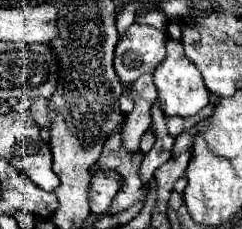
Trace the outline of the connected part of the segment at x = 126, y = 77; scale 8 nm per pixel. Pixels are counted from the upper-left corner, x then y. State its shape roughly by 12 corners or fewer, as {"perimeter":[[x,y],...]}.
{"perimeter":[[132,23],[116,45],[122,83],[152,73],[166,55],[166,33]]}

